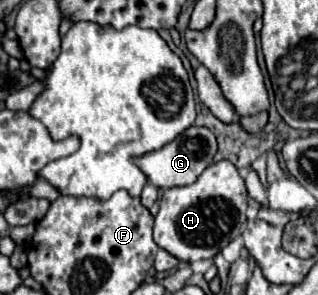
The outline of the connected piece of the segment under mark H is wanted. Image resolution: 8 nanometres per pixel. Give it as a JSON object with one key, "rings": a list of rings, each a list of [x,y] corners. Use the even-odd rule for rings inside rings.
{"rings":[[[218,161],[204,169],[196,183],[166,189],[154,223],[154,241],[182,263],[214,259],[246,225],[246,187],[230,161]]]}

